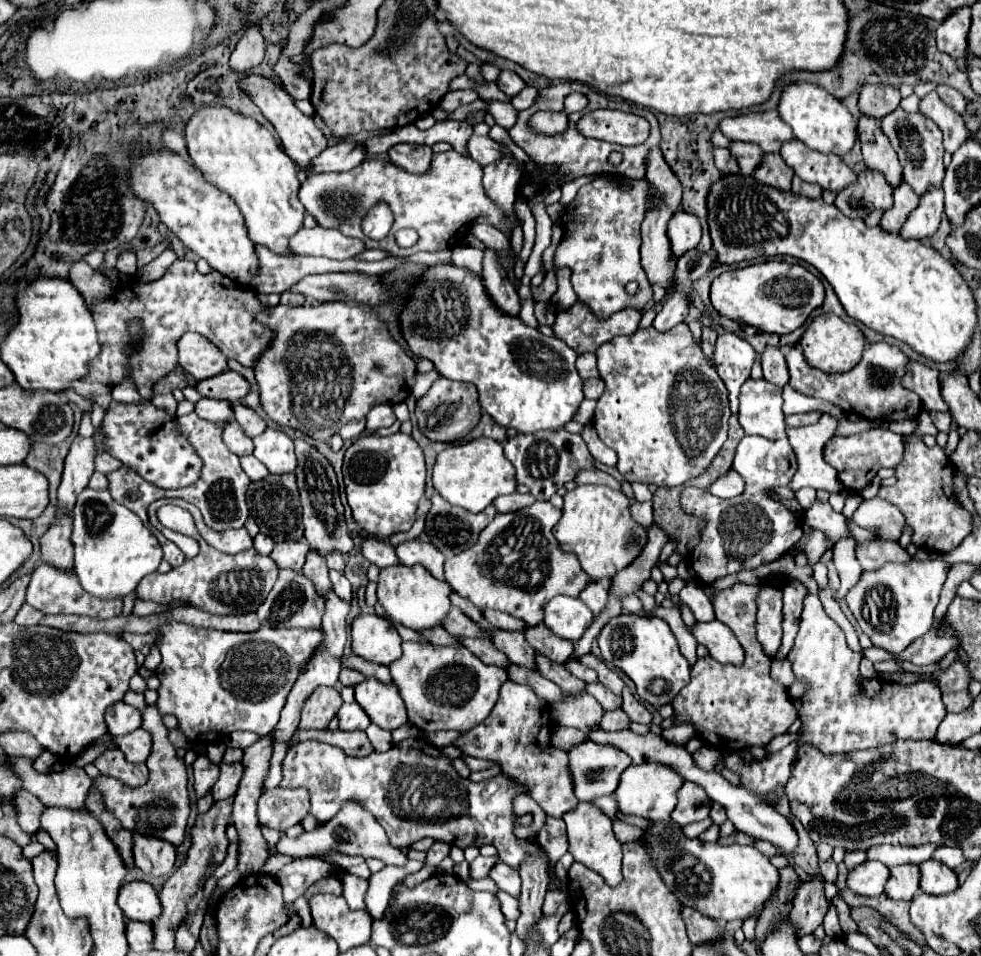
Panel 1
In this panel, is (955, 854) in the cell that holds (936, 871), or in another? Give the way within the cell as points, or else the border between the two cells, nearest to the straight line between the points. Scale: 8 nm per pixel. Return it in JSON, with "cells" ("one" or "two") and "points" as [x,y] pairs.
{"cells":"two","points":[[932,858],[938,859],[939,861],[946,863],[952,870],[958,871]]}

